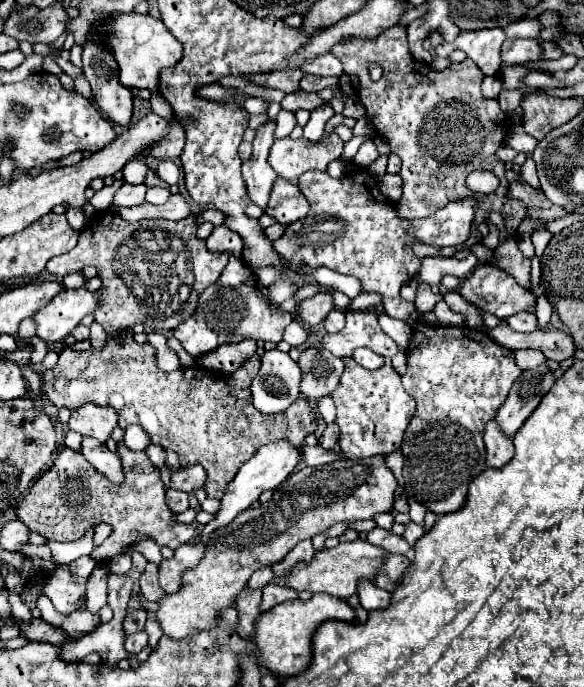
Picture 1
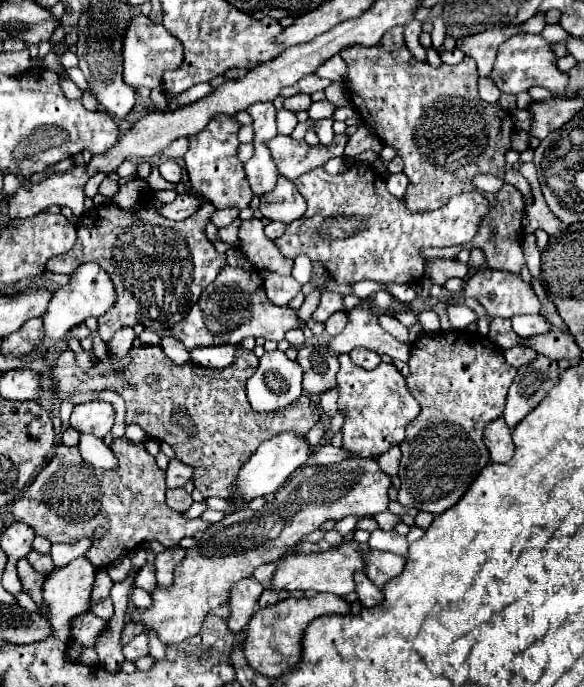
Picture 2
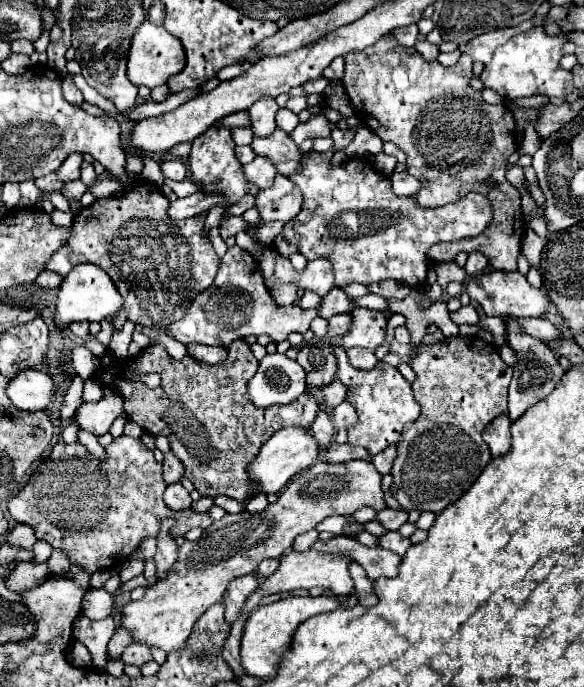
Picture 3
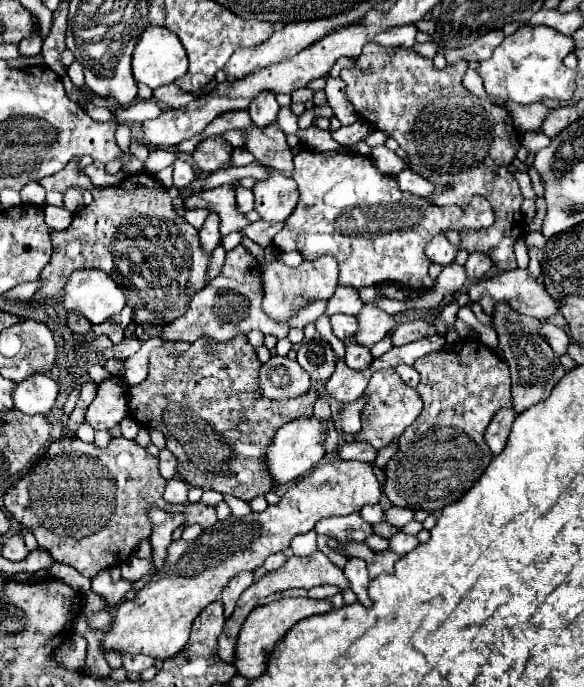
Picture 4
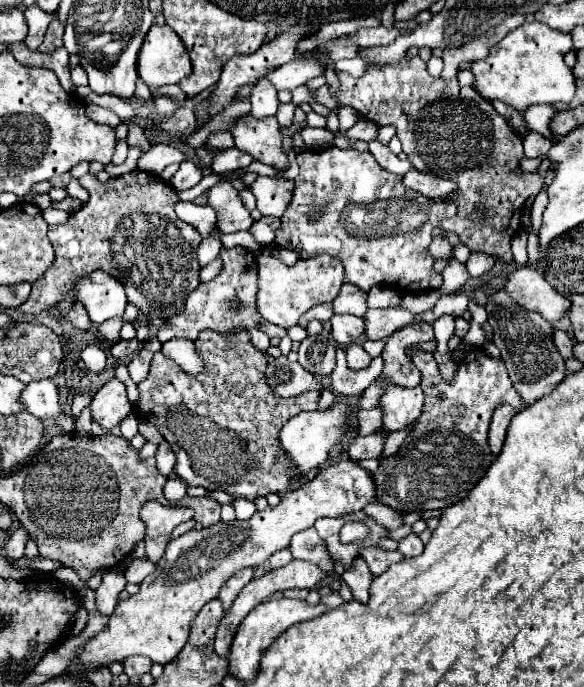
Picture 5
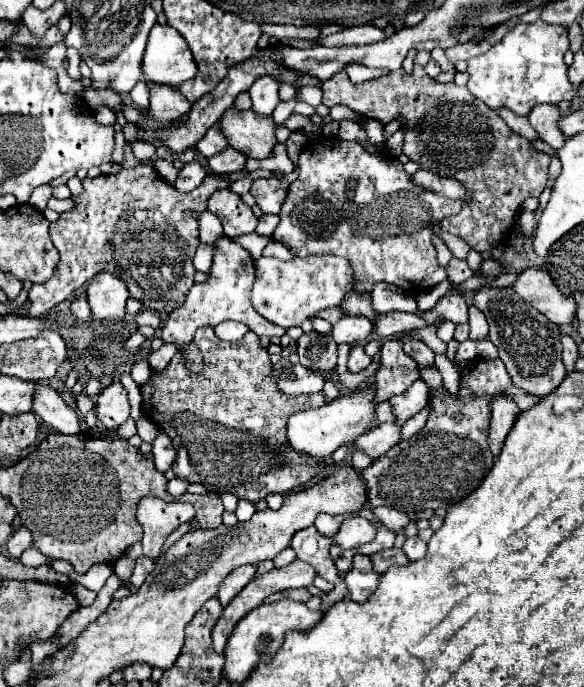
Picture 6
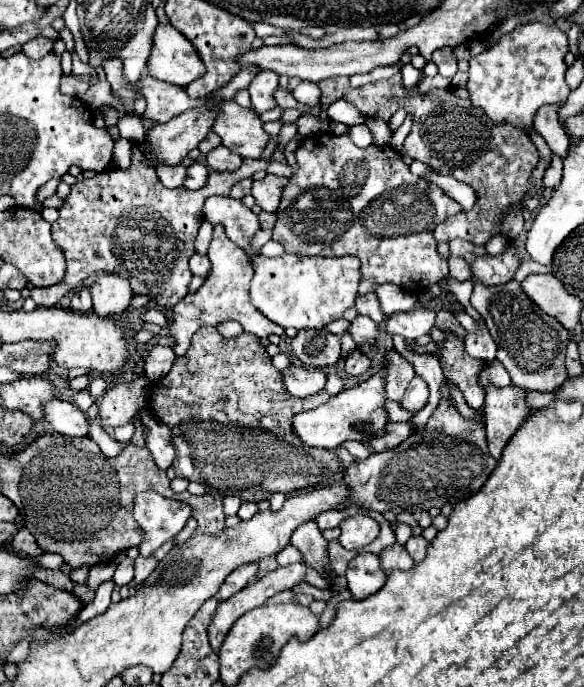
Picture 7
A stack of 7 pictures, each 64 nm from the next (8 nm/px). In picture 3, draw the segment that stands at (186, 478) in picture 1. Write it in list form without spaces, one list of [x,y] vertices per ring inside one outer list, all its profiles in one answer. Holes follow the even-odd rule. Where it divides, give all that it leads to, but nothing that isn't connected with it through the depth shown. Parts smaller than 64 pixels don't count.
[[[172,452],[164,454],[164,466],[162,468],[164,468],[166,484],[176,484],[184,478],[184,464]]]

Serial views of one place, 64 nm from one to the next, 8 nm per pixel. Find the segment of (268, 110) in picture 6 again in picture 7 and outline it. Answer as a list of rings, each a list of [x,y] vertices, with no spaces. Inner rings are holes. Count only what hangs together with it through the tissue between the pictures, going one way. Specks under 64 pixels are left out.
[[[262,70],[256,74],[256,80],[252,80],[248,92],[252,98],[252,108],[256,112],[266,112],[276,108],[274,92],[278,90],[278,74]]]

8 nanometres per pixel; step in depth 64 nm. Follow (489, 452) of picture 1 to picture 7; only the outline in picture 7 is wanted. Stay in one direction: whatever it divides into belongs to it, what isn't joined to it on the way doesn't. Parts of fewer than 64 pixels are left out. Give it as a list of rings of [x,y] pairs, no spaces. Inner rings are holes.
[[[516,386],[490,388],[486,392],[484,420],[486,420],[488,448],[496,460],[500,458],[504,446],[508,444],[512,434],[520,428],[528,412],[530,410],[524,404],[524,392]]]

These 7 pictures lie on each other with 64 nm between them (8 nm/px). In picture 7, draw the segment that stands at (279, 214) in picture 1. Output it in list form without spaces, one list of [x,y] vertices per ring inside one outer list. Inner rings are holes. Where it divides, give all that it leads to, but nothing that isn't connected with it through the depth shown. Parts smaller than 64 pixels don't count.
[[[268,174],[262,180],[256,180],[252,184],[252,196],[256,198],[256,204],[266,210],[266,212],[276,212],[280,198],[282,198],[282,190],[288,184],[288,178],[282,176],[274,176]]]

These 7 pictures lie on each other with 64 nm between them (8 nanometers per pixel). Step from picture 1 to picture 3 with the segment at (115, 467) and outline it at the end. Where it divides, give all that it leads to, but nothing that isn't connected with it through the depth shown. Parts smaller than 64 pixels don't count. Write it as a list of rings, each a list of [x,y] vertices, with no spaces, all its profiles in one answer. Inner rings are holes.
[[[80,432],[78,434],[78,442],[88,450],[88,452],[92,452],[92,456],[96,458],[96,456],[100,456],[100,458],[106,458],[106,450],[100,446],[100,442],[98,442],[98,436],[94,436],[94,434],[88,434],[88,432]]]

